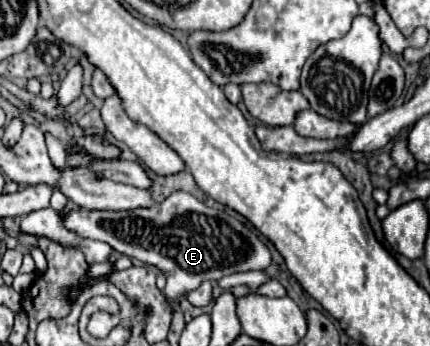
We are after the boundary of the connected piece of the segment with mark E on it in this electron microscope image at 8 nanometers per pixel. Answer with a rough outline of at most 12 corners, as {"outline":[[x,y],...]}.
{"outline":[[187,192],[77,210],[79,236],[159,268],[175,300],[271,264],[235,216]]}

